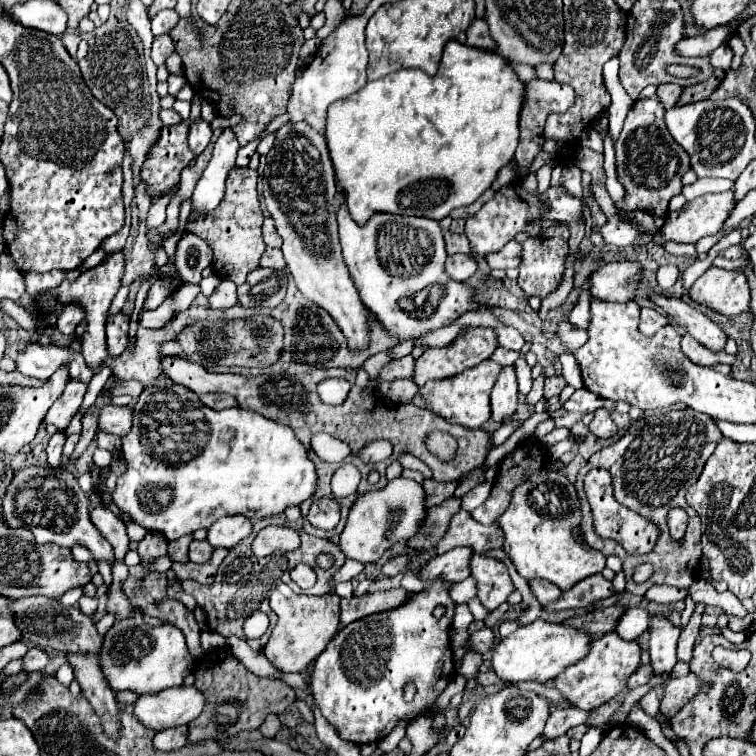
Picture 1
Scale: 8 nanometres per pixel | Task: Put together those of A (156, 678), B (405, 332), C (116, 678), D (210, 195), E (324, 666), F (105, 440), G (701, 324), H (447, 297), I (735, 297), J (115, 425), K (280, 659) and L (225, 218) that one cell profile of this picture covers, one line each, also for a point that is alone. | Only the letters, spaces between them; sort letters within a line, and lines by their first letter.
A C
B H
D
E
F
G
I
J
K
L

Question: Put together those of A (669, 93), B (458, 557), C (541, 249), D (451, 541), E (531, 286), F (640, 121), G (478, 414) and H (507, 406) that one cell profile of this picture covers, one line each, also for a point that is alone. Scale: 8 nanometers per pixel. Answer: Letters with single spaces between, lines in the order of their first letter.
A
B
C E
D
F
G
H

